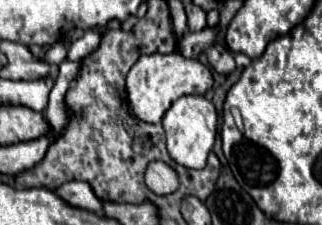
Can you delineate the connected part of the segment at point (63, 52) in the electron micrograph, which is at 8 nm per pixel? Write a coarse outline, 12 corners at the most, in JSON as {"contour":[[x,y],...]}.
{"contour":[[55,42],[41,60],[61,64],[67,58],[67,46]]}

